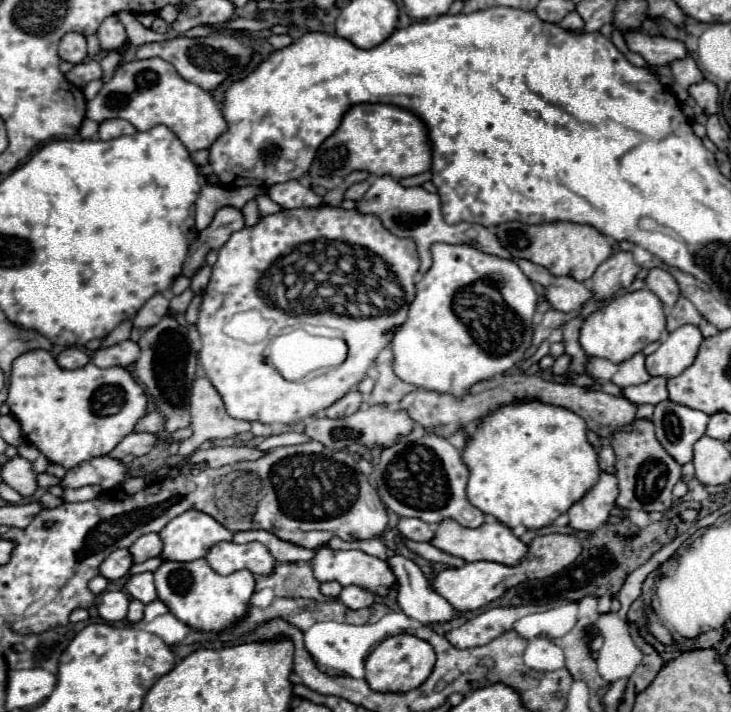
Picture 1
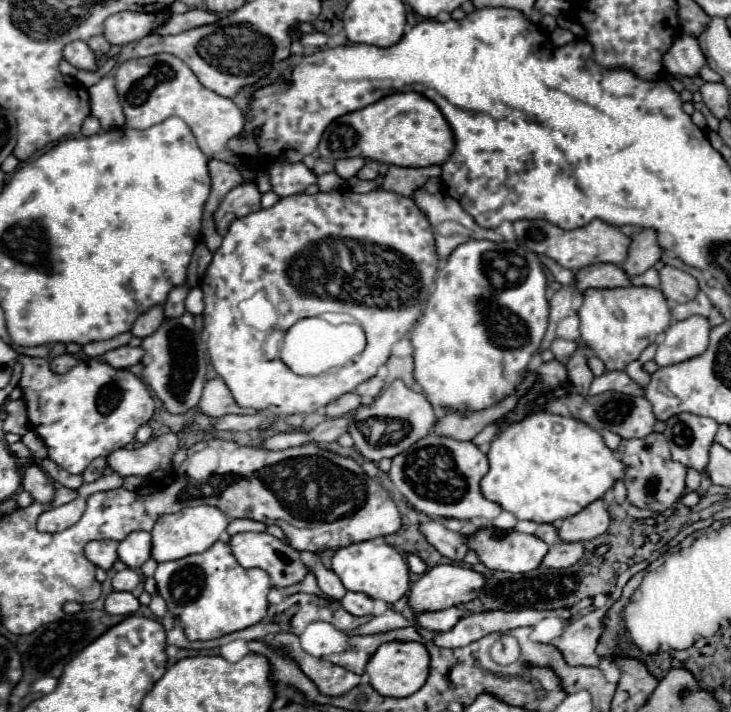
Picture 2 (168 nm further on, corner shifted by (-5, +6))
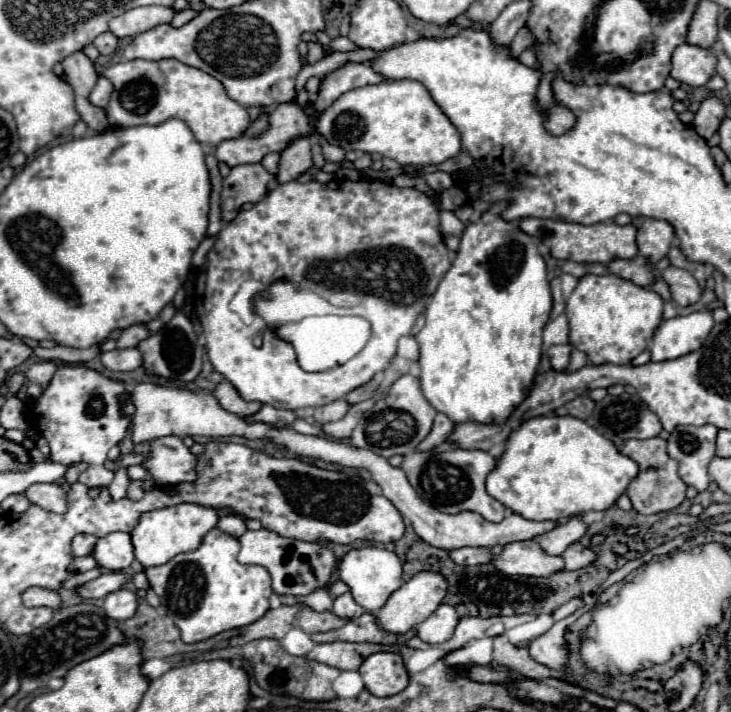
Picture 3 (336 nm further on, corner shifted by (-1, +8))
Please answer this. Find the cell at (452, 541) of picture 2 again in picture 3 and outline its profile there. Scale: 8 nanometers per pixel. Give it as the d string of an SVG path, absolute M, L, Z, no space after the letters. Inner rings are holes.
M482 547L454 549L454 551L450 551L450 557L458 565L482 565L482 563L492 563L492 559L494 559L490 549L482 549Z

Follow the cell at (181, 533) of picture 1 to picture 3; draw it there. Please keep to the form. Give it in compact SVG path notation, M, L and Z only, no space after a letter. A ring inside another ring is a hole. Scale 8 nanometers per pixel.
M180 503L180 505L166 507L166 509L142 513L142 517L138 519L138 525L130 531L132 545L134 545L134 557L144 567L164 565L178 553L198 549L198 545L202 543L202 537L212 527L216 527L216 523L218 523L218 513L212 507L204 507L196 503Z

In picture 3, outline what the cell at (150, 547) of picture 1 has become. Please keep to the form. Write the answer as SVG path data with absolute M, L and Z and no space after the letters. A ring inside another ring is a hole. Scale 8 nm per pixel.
M110 533L94 545L90 553L96 563L108 571L124 571L134 561L134 547L130 541L130 533Z

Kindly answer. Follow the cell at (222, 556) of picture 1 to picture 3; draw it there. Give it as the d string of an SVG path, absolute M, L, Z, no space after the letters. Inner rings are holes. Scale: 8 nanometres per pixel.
M258 529L258 531L246 531L240 539L240 563L252 563L262 565L272 575L272 587L278 595L306 595L314 593L314 589L322 589L330 585L332 573L338 569L338 559L334 551L320 541L298 541L298 539L286 539L270 529Z

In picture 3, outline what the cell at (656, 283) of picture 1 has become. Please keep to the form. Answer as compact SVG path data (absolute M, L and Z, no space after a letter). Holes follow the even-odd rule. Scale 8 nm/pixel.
M668 267L668 269L662 271L662 279L670 285L672 299L680 307L690 307L690 305L694 305L694 303L700 301L702 289L700 289L698 281L692 277L692 273L688 273L684 269Z

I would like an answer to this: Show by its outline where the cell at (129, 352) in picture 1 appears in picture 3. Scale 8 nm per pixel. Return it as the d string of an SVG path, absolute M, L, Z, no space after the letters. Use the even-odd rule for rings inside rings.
M114 349L102 353L102 365L110 371L134 371L142 365L142 353L138 349Z

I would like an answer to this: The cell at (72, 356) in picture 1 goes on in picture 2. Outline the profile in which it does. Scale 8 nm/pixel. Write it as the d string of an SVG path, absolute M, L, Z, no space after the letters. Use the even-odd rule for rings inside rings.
M64 353L64 355L54 357L54 359L50 361L50 367L52 367L52 371L56 371L56 373L66 373L66 371L70 371L74 365L78 365L78 363L80 363L78 357Z

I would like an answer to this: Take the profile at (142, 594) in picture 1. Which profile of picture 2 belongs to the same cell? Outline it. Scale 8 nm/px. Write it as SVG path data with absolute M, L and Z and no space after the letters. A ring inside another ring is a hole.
M124 569L124 571L118 571L112 579L112 587L114 591L134 591L138 585L140 585L142 577L138 571L134 569Z

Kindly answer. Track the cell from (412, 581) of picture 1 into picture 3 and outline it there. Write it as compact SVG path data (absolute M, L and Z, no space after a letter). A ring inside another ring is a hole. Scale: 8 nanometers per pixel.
M440 605L426 621L418 625L418 637L430 645L444 643L452 637L456 625L458 625L458 613L452 605Z

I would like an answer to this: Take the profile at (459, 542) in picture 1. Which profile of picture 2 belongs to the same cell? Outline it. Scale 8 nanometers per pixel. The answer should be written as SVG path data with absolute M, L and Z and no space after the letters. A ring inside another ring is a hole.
M518 529L508 531L510 535L502 535L502 539L494 539L490 531L478 531L474 539L468 539L468 545L488 569L510 573L534 571L550 547L534 535L520 533Z

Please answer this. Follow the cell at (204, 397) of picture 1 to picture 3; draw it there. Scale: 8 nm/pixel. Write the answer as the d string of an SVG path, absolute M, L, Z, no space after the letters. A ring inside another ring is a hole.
M222 381L222 383L216 387L214 395L216 395L216 399L220 401L220 405L222 405L226 411L236 413L236 415L242 415L242 417L250 417L250 415L258 413L258 409L262 407L262 403L248 403L248 401L244 401L230 381Z

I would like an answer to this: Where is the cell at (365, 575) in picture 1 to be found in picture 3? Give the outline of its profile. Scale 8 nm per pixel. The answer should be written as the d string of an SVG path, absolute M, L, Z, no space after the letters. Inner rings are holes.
M362 547L362 549L352 549L338 565L340 579L350 585L354 601L362 605L366 611L374 613L378 611L386 599L402 585L402 563L396 553L380 547Z

